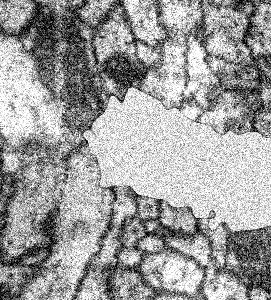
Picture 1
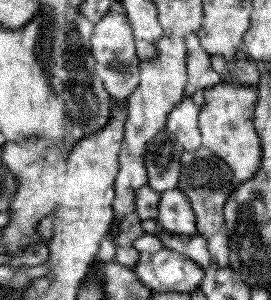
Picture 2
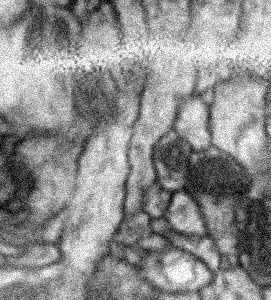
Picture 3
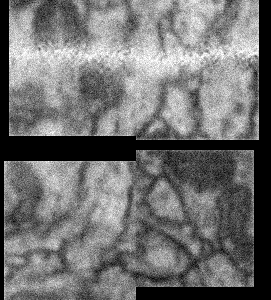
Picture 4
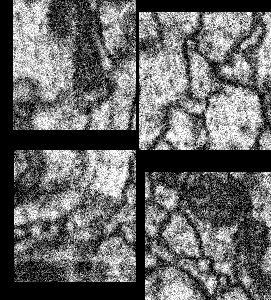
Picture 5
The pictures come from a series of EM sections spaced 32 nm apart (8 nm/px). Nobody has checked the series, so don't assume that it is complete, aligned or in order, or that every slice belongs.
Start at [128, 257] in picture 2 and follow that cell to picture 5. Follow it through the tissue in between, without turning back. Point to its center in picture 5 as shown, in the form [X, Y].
[131, 233]

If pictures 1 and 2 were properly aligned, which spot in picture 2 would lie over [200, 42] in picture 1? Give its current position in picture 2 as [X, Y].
[200, 42]

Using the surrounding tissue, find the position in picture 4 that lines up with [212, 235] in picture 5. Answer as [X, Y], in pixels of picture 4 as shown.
[195, 200]

